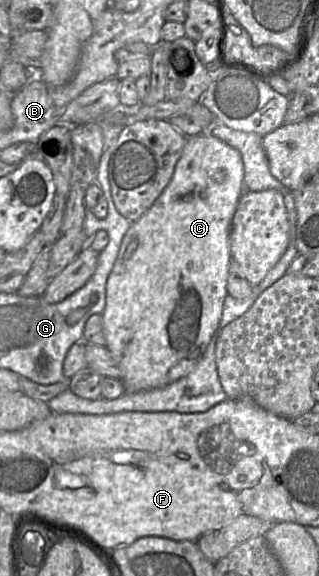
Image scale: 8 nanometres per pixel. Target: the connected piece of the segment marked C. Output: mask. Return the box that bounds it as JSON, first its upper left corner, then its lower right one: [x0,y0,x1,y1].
[102,133,245,392]

